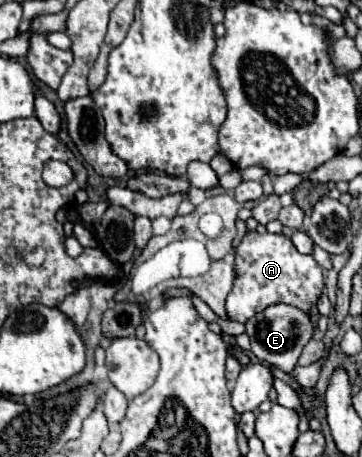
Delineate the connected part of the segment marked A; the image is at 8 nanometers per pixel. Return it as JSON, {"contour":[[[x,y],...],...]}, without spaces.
{"contour":[[[248,231],[236,249],[234,273],[236,279],[232,291],[226,297],[226,313],[230,319],[240,323],[246,323],[250,317],[276,303],[286,303],[310,313],[326,287],[324,269],[314,261],[312,255],[298,253],[290,237],[282,233],[260,235]]]}

